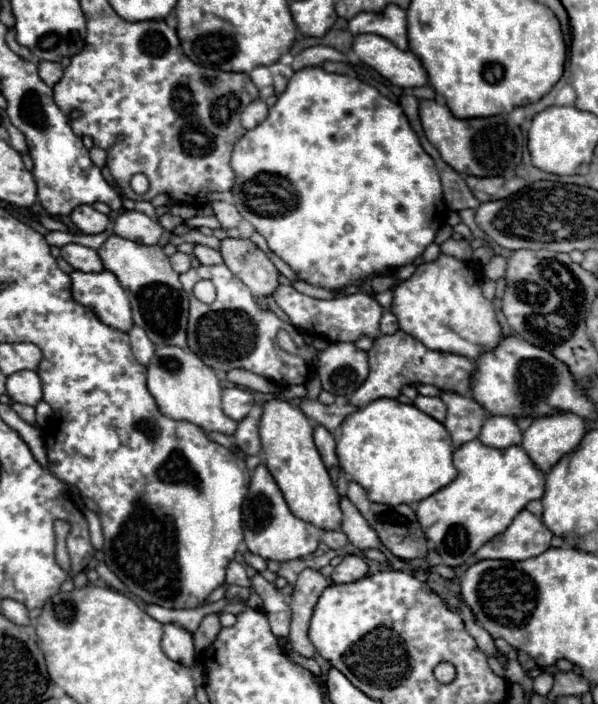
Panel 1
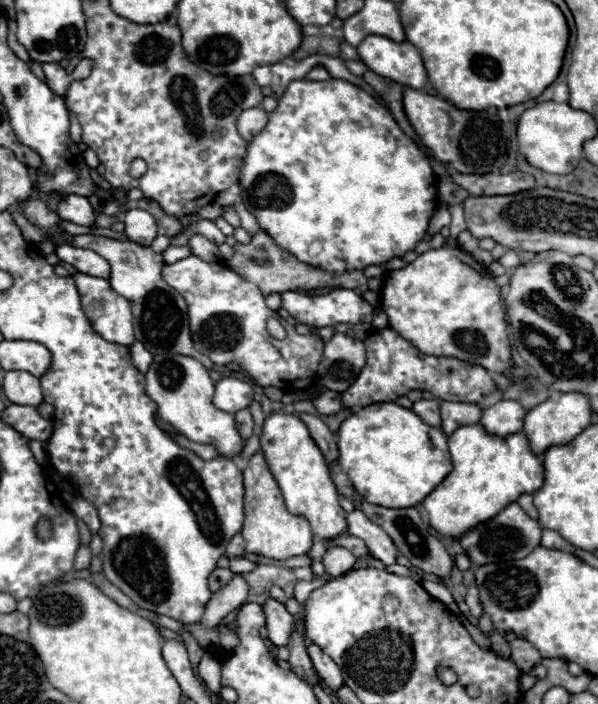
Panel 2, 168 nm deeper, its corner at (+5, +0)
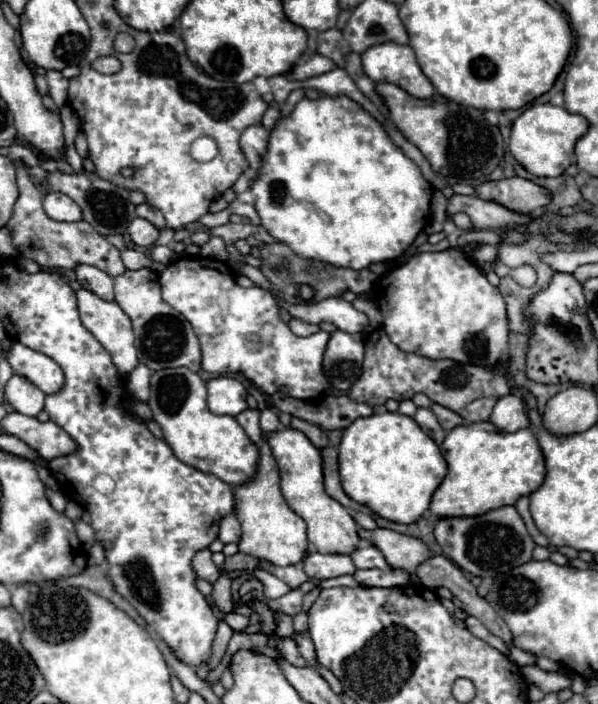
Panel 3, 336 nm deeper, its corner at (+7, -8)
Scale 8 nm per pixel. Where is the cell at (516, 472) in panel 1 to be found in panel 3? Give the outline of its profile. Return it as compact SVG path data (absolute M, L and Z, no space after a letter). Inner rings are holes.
M489 420L475 422L475 424L459 424L457 428L447 432L445 442L441 444L441 454L449 464L449 472L439 484L439 488L435 490L433 500L431 500L431 514L435 518L479 516L481 512L489 512L505 504L515 504L521 496L529 496L531 492L535 492L545 480L543 452L531 428L523 428L521 432L501 432L493 428Z

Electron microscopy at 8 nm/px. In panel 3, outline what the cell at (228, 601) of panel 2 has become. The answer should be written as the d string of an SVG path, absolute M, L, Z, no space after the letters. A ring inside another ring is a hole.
M221 572L217 582L213 584L213 600L221 612L231 612L235 608L235 602L231 598L231 578L229 574Z

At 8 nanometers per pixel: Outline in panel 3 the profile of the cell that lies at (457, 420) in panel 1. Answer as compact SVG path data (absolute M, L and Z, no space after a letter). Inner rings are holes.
M431 404L431 412L437 416L437 420L439 420L439 424L449 432L451 428L455 428L455 426L459 426L459 424L463 424L463 418L459 416L459 414L455 414L455 412L451 412L449 408L445 408L445 406L439 406L439 404Z

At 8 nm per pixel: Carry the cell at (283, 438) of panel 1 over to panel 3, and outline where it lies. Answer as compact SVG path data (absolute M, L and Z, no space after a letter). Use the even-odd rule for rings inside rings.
M285 428L269 434L269 446L277 460L281 472L281 492L287 504L305 520L309 542L325 554L353 554L363 540L357 534L357 524L337 500L327 496L323 488L323 468L321 468L321 452L315 448L309 438L293 428Z

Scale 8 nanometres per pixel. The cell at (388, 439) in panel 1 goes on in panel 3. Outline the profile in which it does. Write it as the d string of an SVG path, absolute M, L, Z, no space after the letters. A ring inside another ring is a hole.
M383 410L369 418L357 418L343 430L339 474L343 490L351 500L367 506L385 520L411 524L427 512L433 492L447 474L447 462L439 446L413 418Z

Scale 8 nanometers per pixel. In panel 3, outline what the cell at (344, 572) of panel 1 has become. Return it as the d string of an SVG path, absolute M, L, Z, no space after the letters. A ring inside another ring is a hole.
M311 552L303 560L303 570L309 578L315 580L325 580L325 578L335 578L343 574L353 574L357 568L347 554L319 554Z

